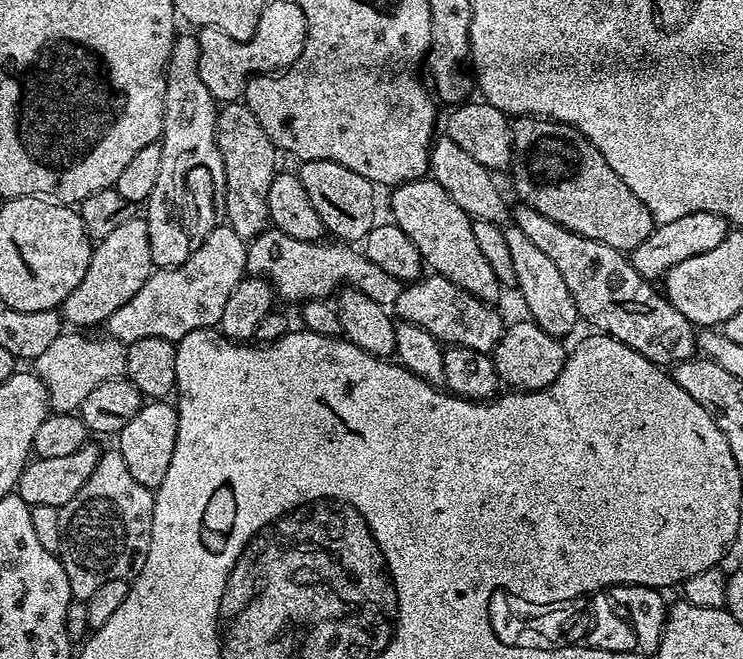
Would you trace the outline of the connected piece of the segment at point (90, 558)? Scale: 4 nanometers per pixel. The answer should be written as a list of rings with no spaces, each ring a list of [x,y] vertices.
[[[118,450],[101,451],[100,460],[94,466],[90,478],[86,478],[86,486],[82,486],[82,490],[78,490],[78,494],[74,494],[74,498],[70,498],[70,502],[66,502],[66,506],[60,509],[58,555],[70,578],[70,590],[75,599],[87,602],[90,594],[94,594],[102,582],[128,580],[142,570],[150,546],[155,501],[153,489],[142,486],[142,482],[134,482]]]

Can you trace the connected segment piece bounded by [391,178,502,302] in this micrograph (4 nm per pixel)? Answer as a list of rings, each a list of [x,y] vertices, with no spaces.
[[[431,178],[395,185],[392,192],[392,216],[394,223],[401,228],[421,254],[423,263],[435,275],[446,278],[471,296],[485,302],[496,302],[502,293],[502,285],[494,278],[494,270],[490,270],[490,262],[486,262],[482,250],[478,250],[478,242],[474,242],[474,226],[472,217],[438,186]]]

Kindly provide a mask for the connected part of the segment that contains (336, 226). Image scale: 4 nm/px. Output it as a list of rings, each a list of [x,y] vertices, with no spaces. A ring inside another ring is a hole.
[[[306,160],[299,165],[298,175],[302,186],[306,186],[306,194],[314,210],[318,210],[318,218],[322,218],[325,229],[333,232],[333,237],[344,242],[363,241],[373,225],[377,223],[376,192],[377,189],[362,174],[354,174],[354,170],[346,170],[346,166],[338,166],[338,162],[329,160]]]

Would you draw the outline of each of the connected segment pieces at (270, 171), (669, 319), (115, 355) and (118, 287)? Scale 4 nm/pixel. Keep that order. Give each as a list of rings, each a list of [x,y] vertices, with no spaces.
[[[242,102],[225,103],[217,113],[216,141],[224,170],[224,218],[241,240],[247,242],[269,225],[267,195],[278,171],[278,149],[253,112]]]
[[[523,202],[517,205],[511,209],[511,219],[554,261],[554,266],[558,266],[566,286],[570,286],[570,294],[574,294],[574,306],[578,306],[580,319],[592,327],[589,329],[630,346],[630,350],[642,354],[642,358],[661,366],[675,366],[697,355],[696,325],[688,321],[686,314],[674,310],[668,297],[658,291],[653,281],[634,270],[625,253],[571,232]]]
[[[76,330],[69,331],[69,333],[69,336],[67,333],[54,338],[53,344],[34,361],[34,371],[46,386],[48,402],[52,412],[76,412],[82,398],[87,398],[97,386],[102,386],[102,382],[124,376],[128,349],[120,341],[105,338],[103,335],[100,337],[92,336],[96,334],[81,334]]]
[[[132,215],[122,226],[118,226],[106,238],[102,238],[92,249],[90,266],[82,277],[82,282],[70,290],[62,305],[62,316],[72,323],[76,330],[92,330],[95,324],[103,325],[118,310],[118,306],[126,306],[138,290],[142,290],[142,282],[152,275],[154,265],[150,254],[150,234],[148,221],[139,215]]]

